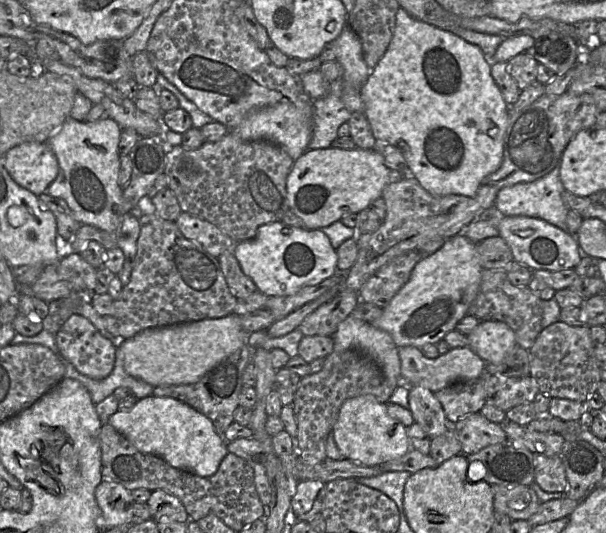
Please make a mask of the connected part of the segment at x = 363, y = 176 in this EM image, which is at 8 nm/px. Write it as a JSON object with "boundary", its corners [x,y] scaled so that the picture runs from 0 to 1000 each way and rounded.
{"boundary":[[[559,278],[507,280],[485,302],[474,332],[472,356],[479,396],[502,417],[505,430],[531,430],[576,402],[591,402],[627,371],[634,351],[644,345],[644,317],[635,310],[634,295],[617,280],[569,281]]]}

